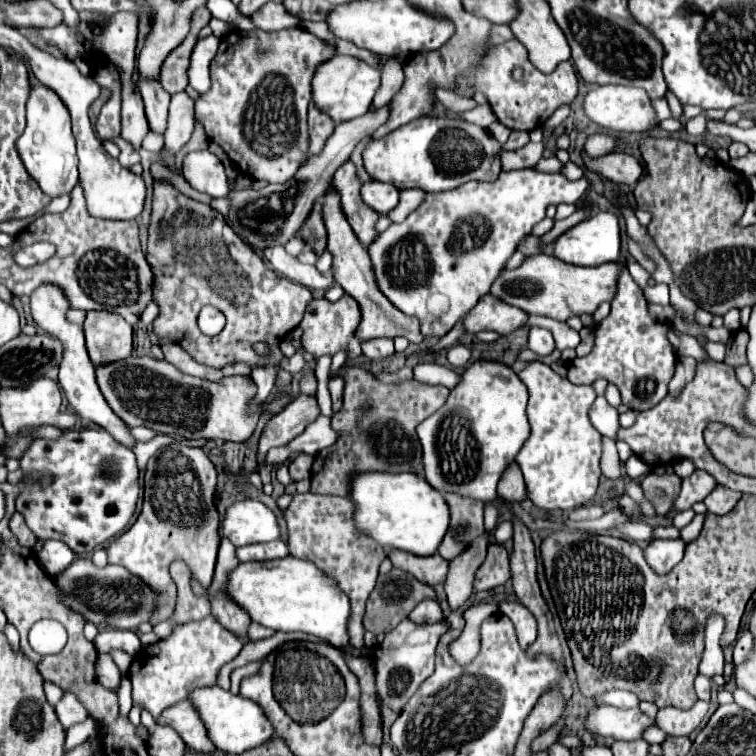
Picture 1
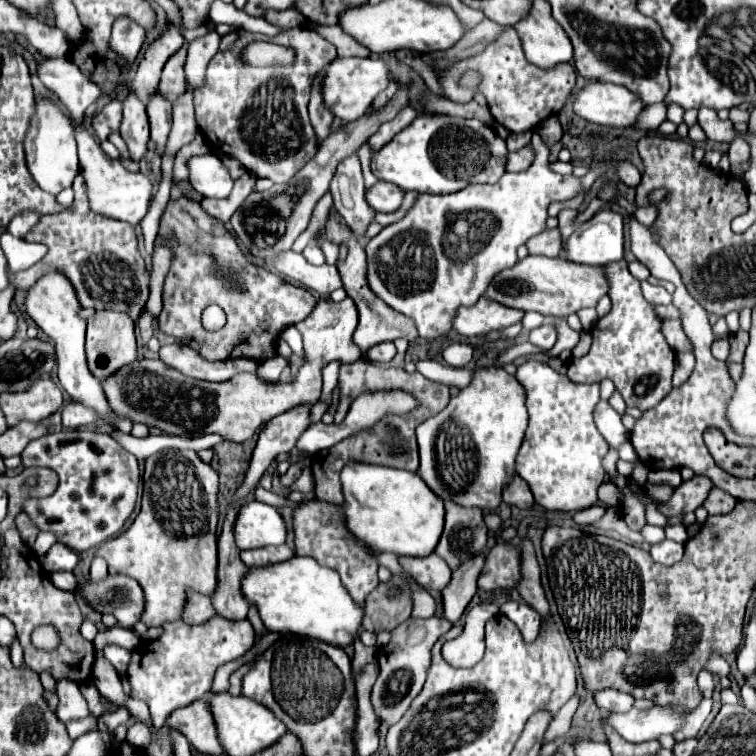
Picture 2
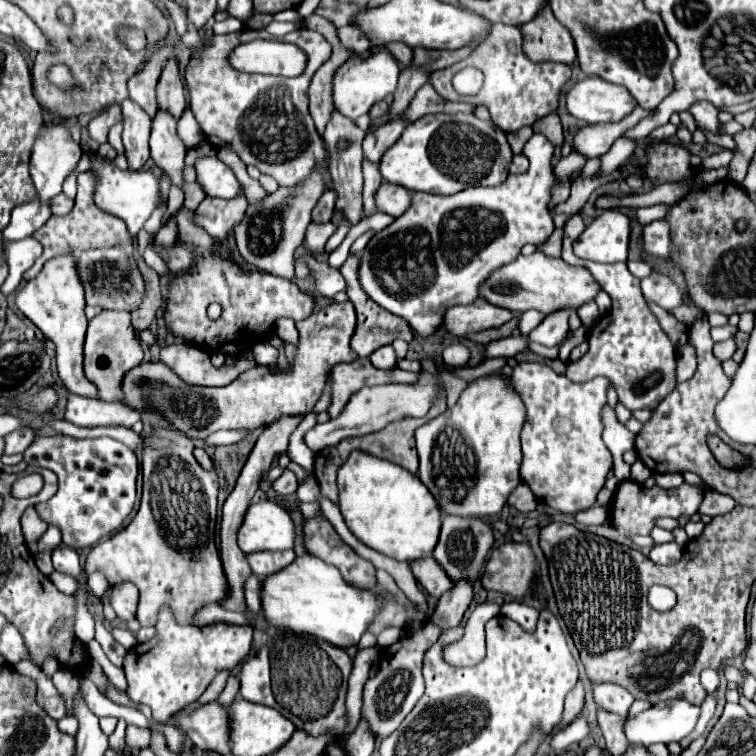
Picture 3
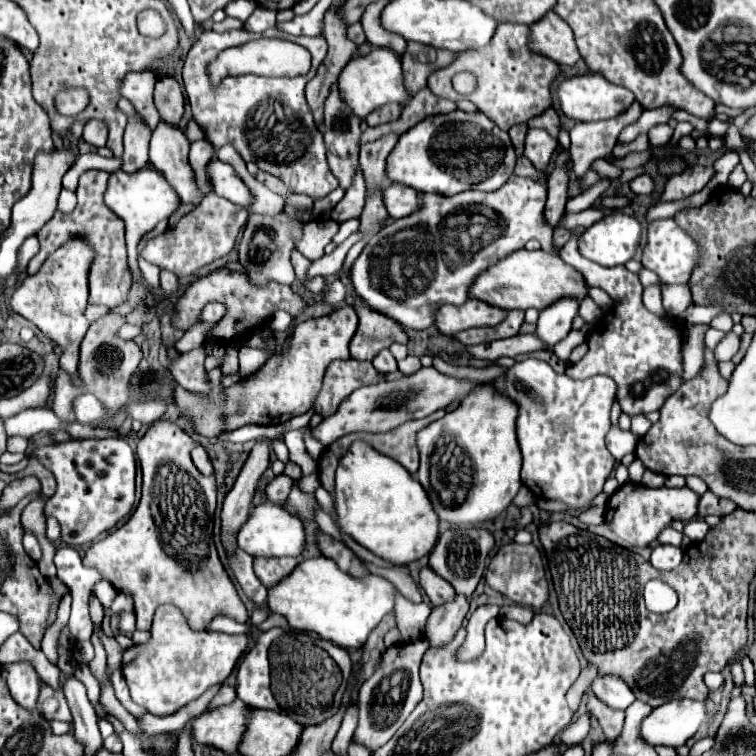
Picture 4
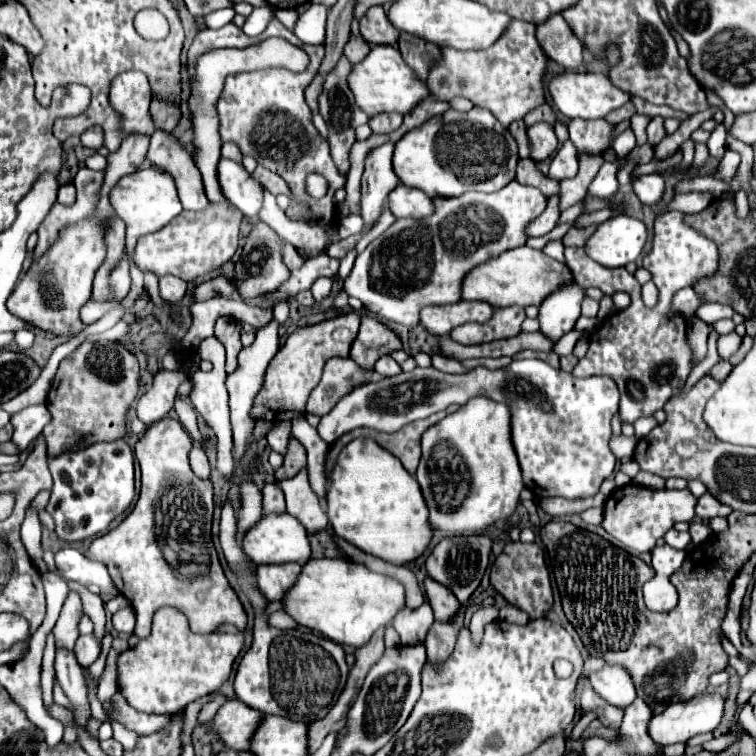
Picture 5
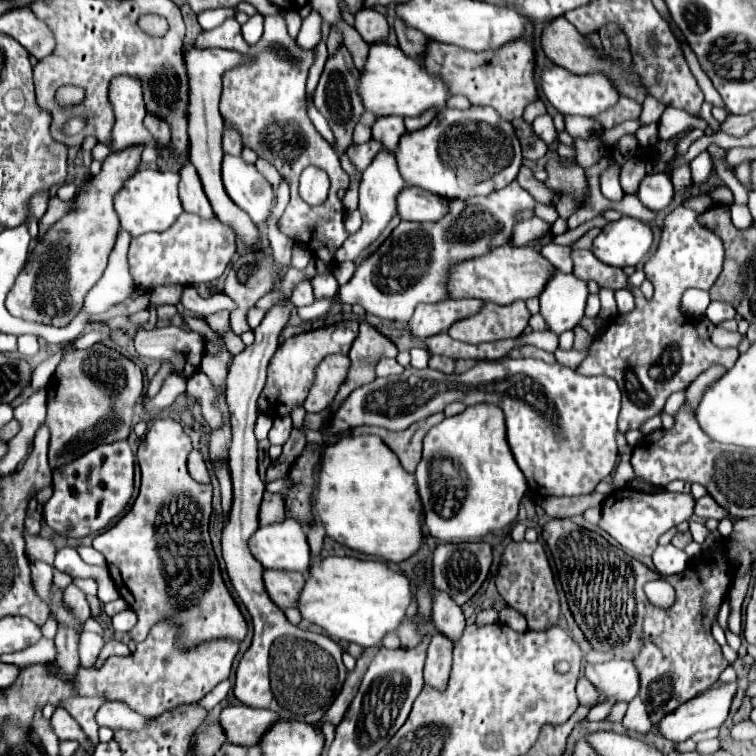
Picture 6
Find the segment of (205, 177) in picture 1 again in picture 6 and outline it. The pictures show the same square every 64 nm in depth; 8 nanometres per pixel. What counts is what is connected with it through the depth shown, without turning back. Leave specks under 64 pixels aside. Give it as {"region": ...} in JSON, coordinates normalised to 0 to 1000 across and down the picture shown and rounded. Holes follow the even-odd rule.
{"region":[[[299,204],[294,214],[294,238],[307,267],[328,280],[339,296],[354,291],[365,270],[365,254],[336,217],[323,214],[320,206]]]}

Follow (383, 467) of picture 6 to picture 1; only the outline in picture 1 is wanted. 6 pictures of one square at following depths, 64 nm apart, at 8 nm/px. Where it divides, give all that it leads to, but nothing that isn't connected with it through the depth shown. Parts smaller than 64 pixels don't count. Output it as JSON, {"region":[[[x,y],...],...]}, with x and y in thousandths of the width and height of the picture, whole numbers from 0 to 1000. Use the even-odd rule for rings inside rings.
{"region":[[[471,624],[463,630],[463,661],[468,664],[468,693],[474,704],[497,714],[511,730],[521,725],[550,735],[569,735],[593,698],[595,677],[585,653],[545,624]]]}

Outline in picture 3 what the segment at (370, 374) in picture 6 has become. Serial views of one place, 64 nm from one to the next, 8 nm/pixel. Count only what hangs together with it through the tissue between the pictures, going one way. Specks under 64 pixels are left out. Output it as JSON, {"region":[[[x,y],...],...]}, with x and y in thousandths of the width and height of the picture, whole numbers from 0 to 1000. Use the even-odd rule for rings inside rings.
{"region":[[[460,339],[460,344],[452,349],[450,360],[452,360],[452,365],[455,365],[458,376],[460,376],[458,389],[460,389],[463,399],[468,402],[471,418],[474,418],[474,431],[471,431],[471,439],[468,439],[468,444],[466,444],[466,455],[463,455],[463,458],[466,458],[466,463],[474,468],[474,474],[487,474],[495,463],[500,463],[500,460],[505,460],[505,458],[511,458],[511,455],[519,455],[524,447],[532,447],[532,450],[542,452],[542,450],[545,450],[545,437],[542,437],[542,431],[540,431],[537,423],[532,423],[532,421],[526,421],[526,418],[519,418],[516,413],[511,413],[508,407],[503,407],[500,402],[495,402],[495,399],[479,386],[479,381],[476,381],[476,376],[474,376],[474,347],[476,347],[476,344],[474,344],[471,339]]]}

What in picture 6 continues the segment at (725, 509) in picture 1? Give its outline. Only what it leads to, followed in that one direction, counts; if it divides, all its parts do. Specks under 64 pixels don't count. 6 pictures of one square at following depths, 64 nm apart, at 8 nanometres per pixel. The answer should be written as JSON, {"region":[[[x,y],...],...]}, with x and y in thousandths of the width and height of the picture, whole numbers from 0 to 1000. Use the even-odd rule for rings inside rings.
{"region":[[[929,656],[929,659],[921,664],[921,669],[918,669],[918,683],[931,685],[931,688],[937,688],[937,685],[955,688],[955,685],[960,685],[963,680],[960,680],[958,672],[950,672],[950,667],[944,664],[942,656]]]}

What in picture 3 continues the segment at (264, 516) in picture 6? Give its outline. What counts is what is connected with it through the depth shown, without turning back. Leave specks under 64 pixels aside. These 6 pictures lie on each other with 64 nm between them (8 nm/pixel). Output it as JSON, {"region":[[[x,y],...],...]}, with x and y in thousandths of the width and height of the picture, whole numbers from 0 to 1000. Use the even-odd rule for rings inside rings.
{"region":[[[376,622],[376,627],[373,627],[368,635],[360,638],[362,653],[365,653],[365,656],[373,656],[373,659],[389,653],[392,646],[394,646],[394,635],[392,635],[389,624],[384,624],[384,622]]]}

